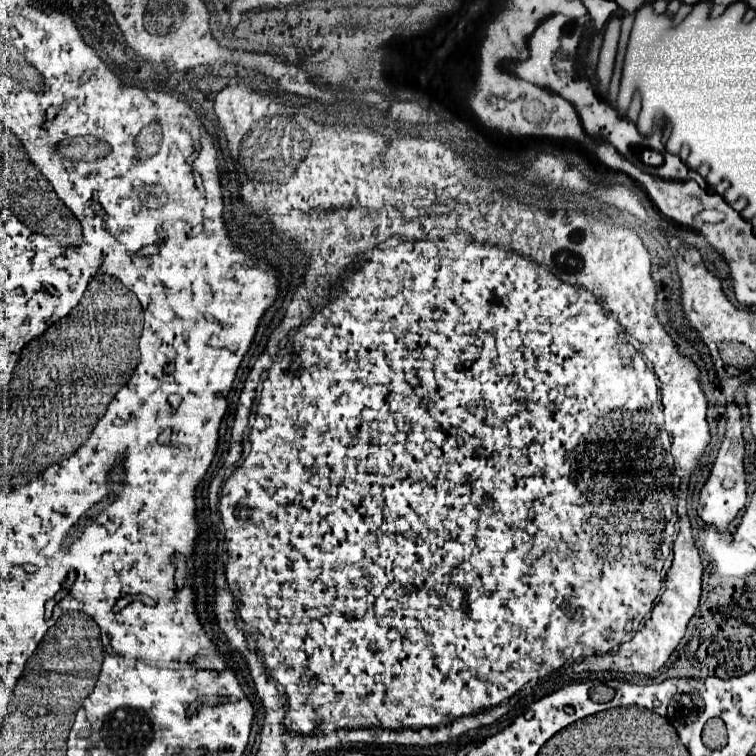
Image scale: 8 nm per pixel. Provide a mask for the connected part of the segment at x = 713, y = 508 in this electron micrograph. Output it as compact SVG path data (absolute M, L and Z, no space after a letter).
M732 403L726 410L727 426L725 429L725 439L723 445L717 453L717 459L711 467L711 473L699 493L699 503L697 503L697 513L699 517L707 523L717 527L719 531L727 531L729 523L737 517L737 513L745 507L745 497L747 497L747 485L745 485L745 469L743 469L743 437L741 437L741 413L737 409L735 419L735 404Z

